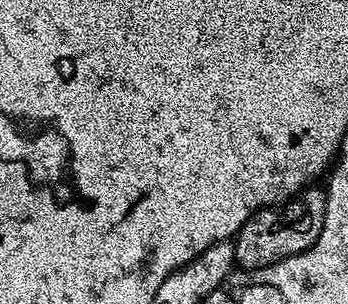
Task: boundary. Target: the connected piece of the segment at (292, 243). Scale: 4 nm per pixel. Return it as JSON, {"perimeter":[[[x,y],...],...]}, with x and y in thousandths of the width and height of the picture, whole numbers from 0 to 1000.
{"perimeter":[[[911,609],[891,612],[845,655],[805,671],[802,688],[764,688],[730,701],[675,776],[678,875],[693,885],[707,878],[716,898],[727,898],[741,878],[776,878],[825,845],[848,845],[859,832],[894,819],[905,806],[905,793],[917,793],[917,766],[934,737],[934,691],[940,688],[937,632],[925,618],[920,628],[917,618],[920,612]]]}

